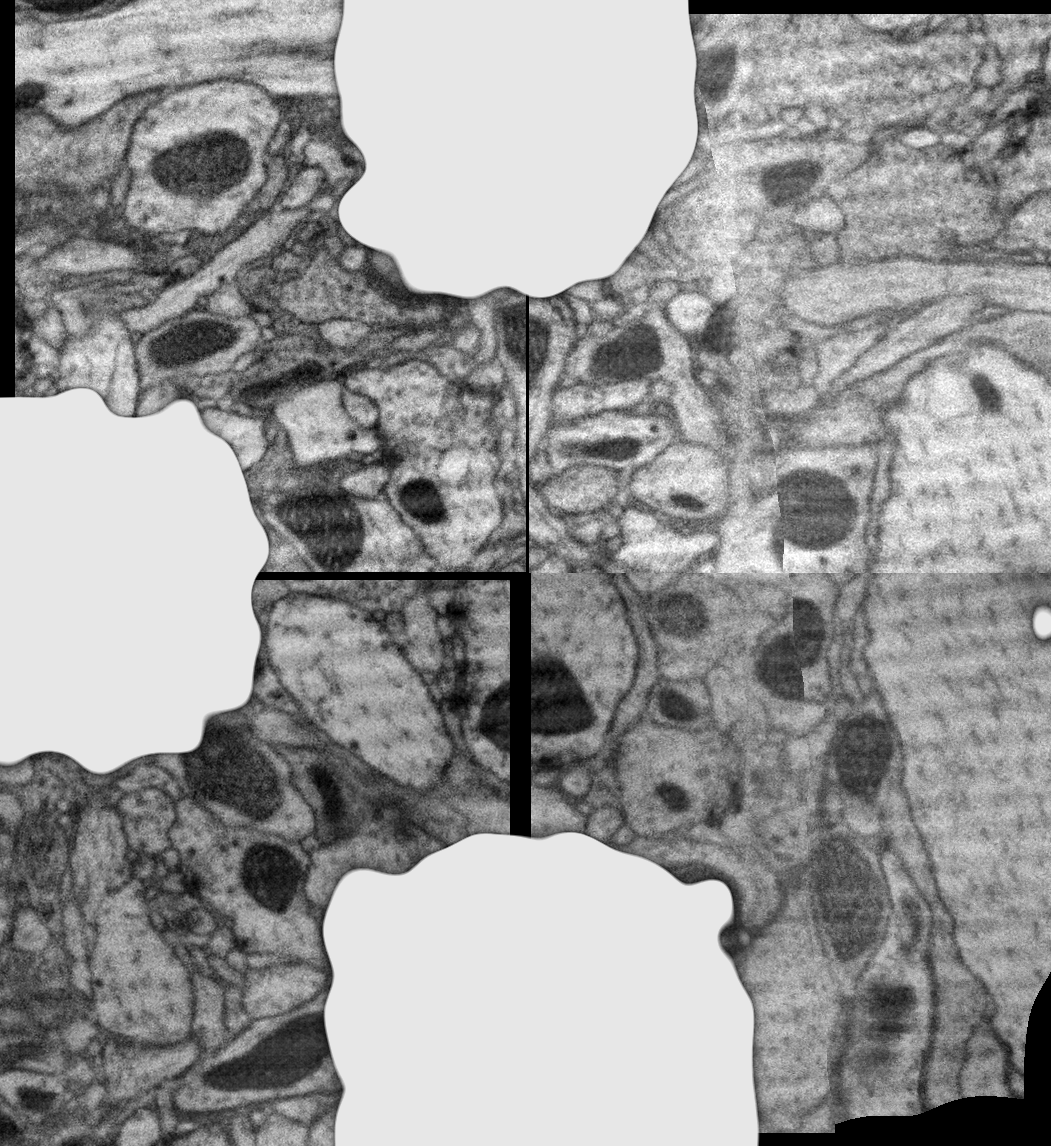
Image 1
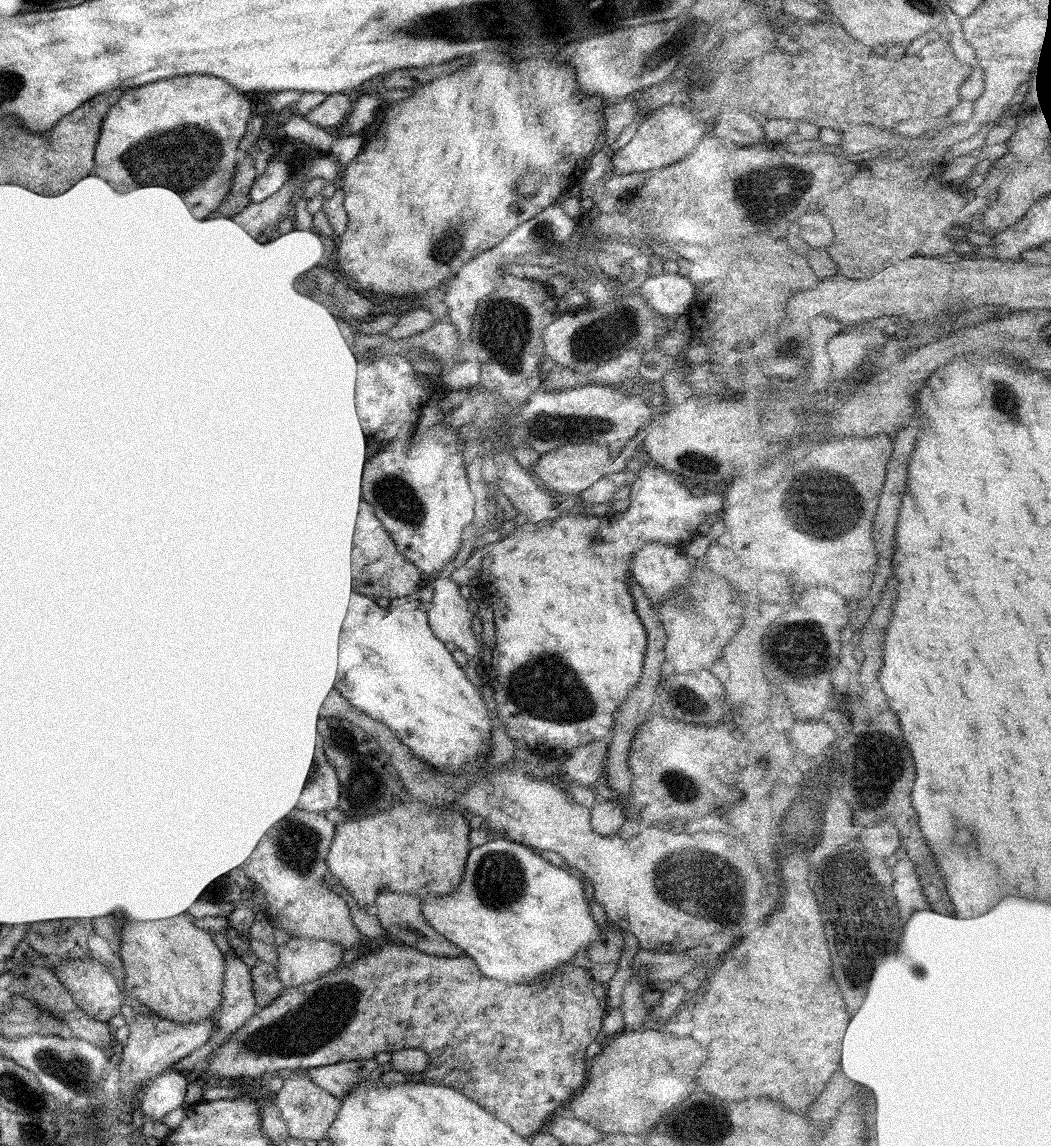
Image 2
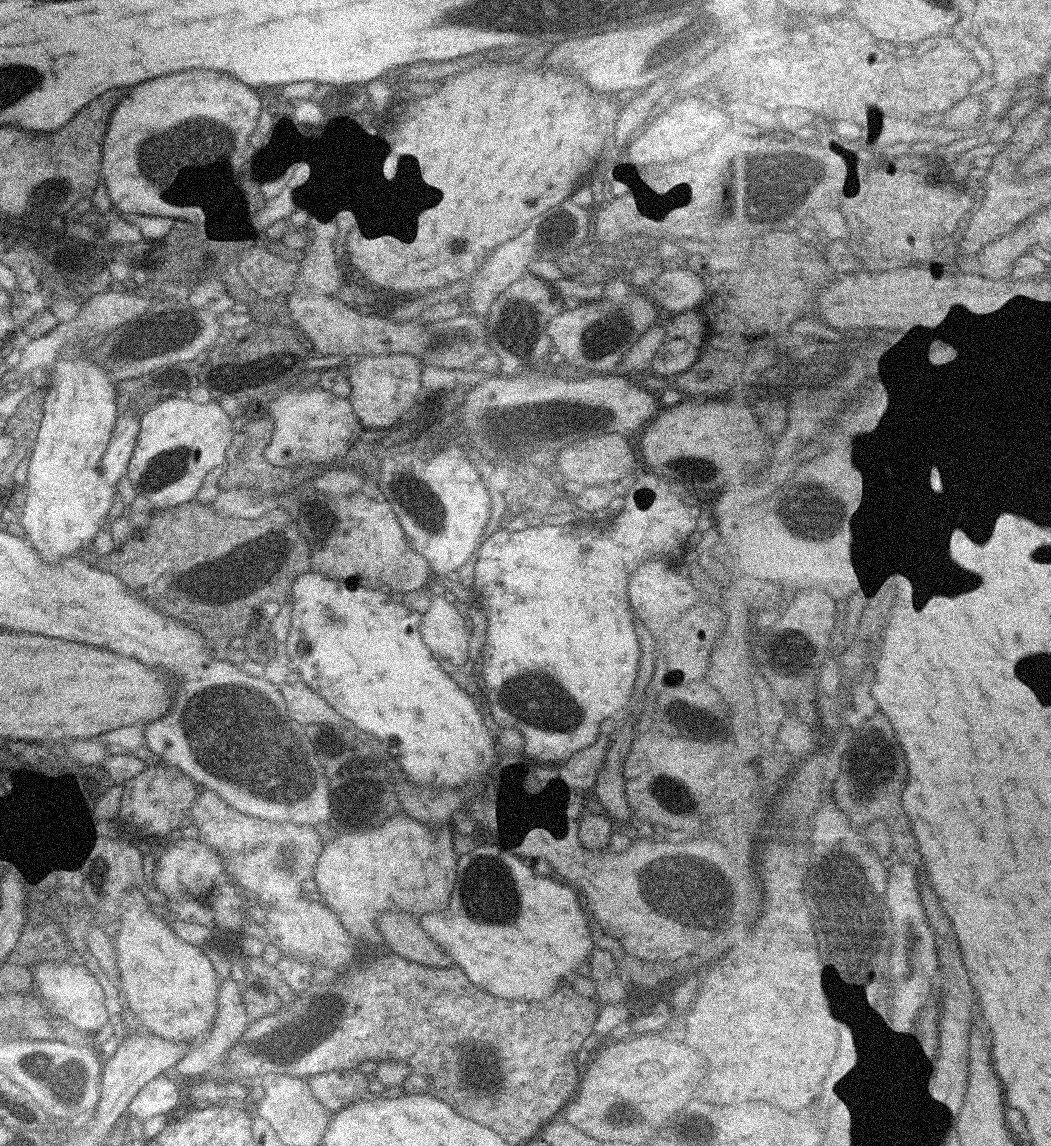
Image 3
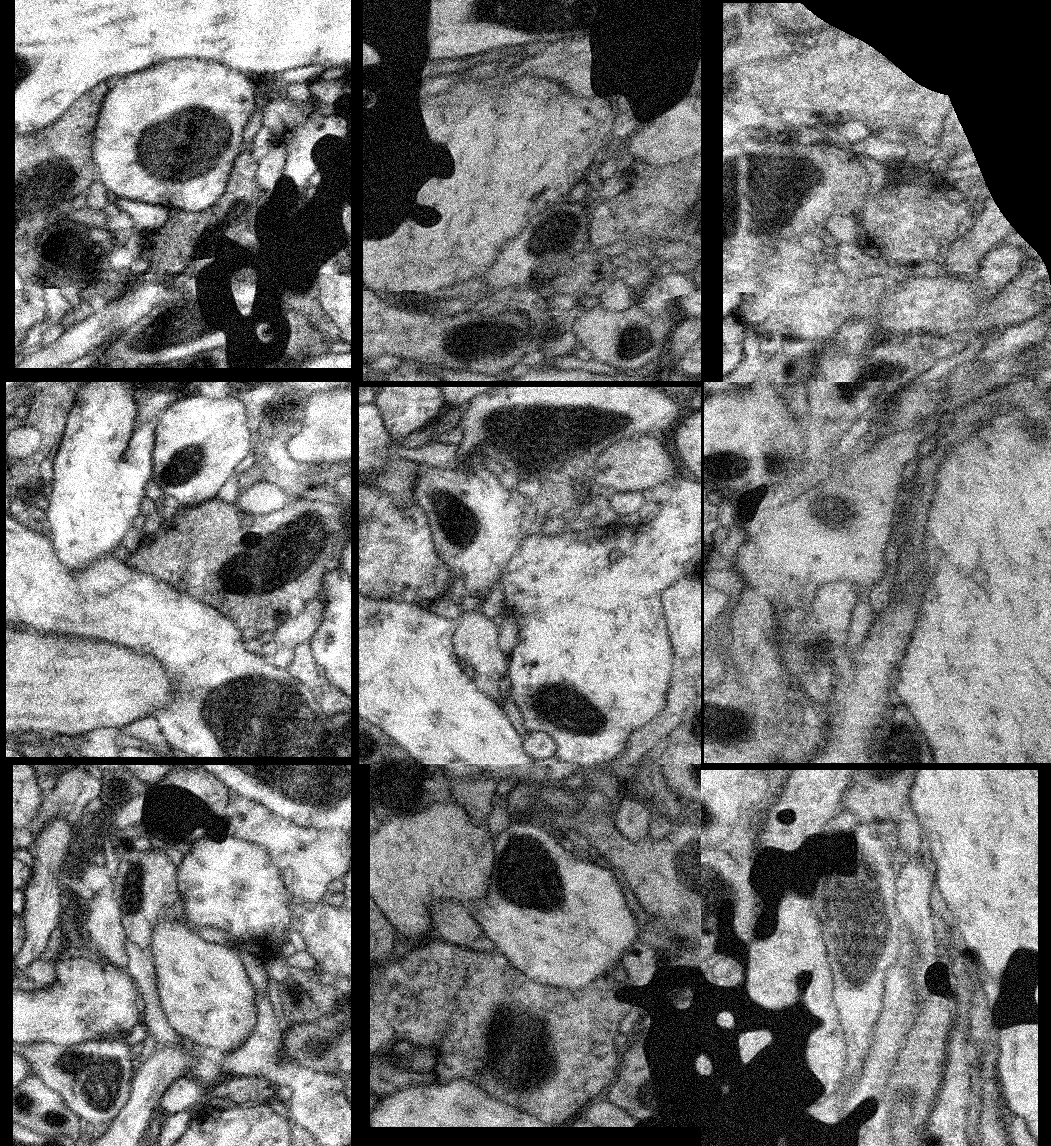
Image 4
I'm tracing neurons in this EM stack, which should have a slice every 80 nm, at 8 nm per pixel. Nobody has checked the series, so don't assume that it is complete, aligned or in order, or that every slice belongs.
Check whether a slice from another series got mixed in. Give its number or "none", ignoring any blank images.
none

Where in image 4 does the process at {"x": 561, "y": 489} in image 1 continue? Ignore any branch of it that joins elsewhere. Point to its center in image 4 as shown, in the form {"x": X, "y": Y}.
{"x": 636, "y": 464}

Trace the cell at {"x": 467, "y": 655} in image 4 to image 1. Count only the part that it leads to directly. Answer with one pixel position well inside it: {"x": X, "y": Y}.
{"x": 424, "y": 651}

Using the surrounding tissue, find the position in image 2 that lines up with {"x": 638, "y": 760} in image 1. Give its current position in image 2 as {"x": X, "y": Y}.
{"x": 643, "y": 749}

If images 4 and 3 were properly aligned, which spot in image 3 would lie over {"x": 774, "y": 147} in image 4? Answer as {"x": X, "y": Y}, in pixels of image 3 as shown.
{"x": 771, "y": 144}

